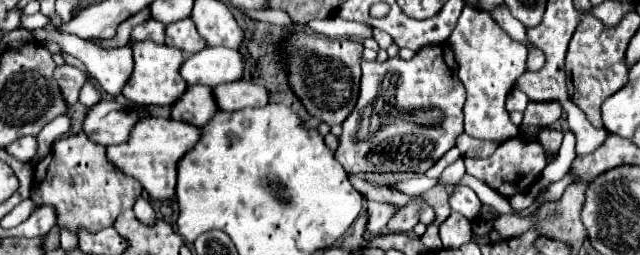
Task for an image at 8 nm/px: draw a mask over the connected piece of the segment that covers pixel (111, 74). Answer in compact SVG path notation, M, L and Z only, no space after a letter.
M42 28L33 31L36 36L36 41L42 42L56 42L60 44L62 51L70 55L76 56L80 62L86 64L88 72L92 78L98 80L98 84L102 86L104 92L108 92L110 96L118 96L122 92L122 88L126 86L130 74L132 74L132 68L134 68L134 58L132 58L132 48L130 46L122 46L122 48L96 48L92 42L88 40L82 40L69 33L49 32Z

